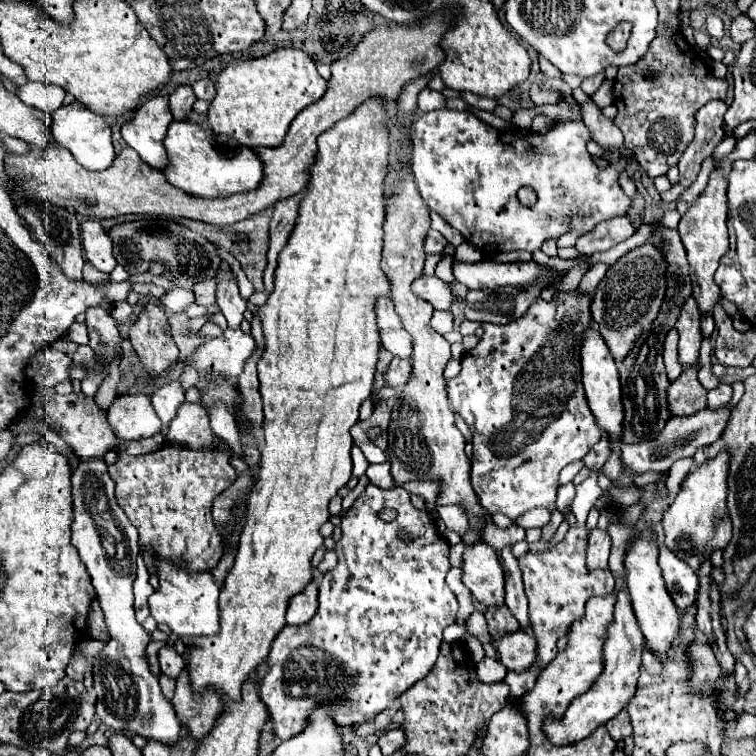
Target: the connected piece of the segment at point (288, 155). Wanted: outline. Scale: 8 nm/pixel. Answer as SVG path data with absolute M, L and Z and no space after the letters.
M433 12L417 24L379 24L367 32L361 42L355 46L349 58L341 58L331 64L331 80L327 92L313 104L307 106L289 126L285 142L277 148L259 148L257 154L265 164L265 178L261 186L253 192L235 194L229 198L207 200L193 198L191 194L181 194L175 186L165 182L163 172L149 168L137 152L131 148L121 150L113 164L103 172L85 170L69 150L53 146L49 150L31 148L25 154L9 152L5 156L5 172L9 178L9 194L13 200L35 202L43 200L59 208L69 208L85 218L117 218L123 214L161 214L161 216L183 216L201 220L215 226L233 224L253 216L269 206L275 206L279 200L301 194L307 184L307 168L313 164L317 152L317 136L331 128L337 120L347 118L357 104L365 102L371 96L383 96L393 102L403 84L431 74L445 60L445 50L441 48L443 36L453 28L451 16L443 12Z

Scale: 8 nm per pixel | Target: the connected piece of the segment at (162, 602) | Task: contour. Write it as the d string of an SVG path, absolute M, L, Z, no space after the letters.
M155 558L157 566L157 576L159 576L159 590L149 598L149 610L151 616L157 620L157 624L167 624L169 630L177 636L211 636L217 634L219 630L219 606L217 606L217 596L219 596L219 586L213 580L211 572L187 572L181 566L173 566L171 562L161 562Z

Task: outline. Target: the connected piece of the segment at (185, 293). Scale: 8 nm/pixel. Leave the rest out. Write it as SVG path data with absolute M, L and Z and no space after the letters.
M173 288L163 296L163 306L171 312L185 312L195 304L195 294L191 288Z

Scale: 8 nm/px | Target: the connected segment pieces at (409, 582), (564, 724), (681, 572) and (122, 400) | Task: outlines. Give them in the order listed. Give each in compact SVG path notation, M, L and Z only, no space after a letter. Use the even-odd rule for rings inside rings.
M369 484L365 488L365 492L353 502L351 510L341 518L341 530L343 530L343 538L337 542L335 546L335 552L337 552L337 566L335 570L327 572L321 582L319 582L319 608L317 608L317 614L307 622L307 624L301 624L301 626L285 626L273 640L271 644L271 652L267 656L267 660L255 670L255 684L257 684L257 690L259 690L259 698L261 702L265 702L267 706L267 712L269 712L269 720L273 722L273 734L283 742L283 740L289 740L293 738L295 734L299 734L305 726L307 726L307 718L309 718L309 712L313 708L317 708L319 704L327 704L331 702L331 710L333 710L333 718L339 726L357 726L373 716L377 716L379 712L383 712L385 708L391 706L391 702L401 696L407 688L411 688L415 682L419 682L421 678L425 678L435 662L437 662L437 656L439 656L439 646L443 642L443 630L447 626L451 626L455 622L455 614L457 614L457 598L455 594L449 590L447 582L445 582L445 576L451 568L449 564L449 544L445 542L443 536L439 536L437 528L435 528L435 520L429 516L427 510L417 510L411 500L409 500L409 494L397 486L393 490L383 490L379 486L373 486ZM383 508L391 508L397 512L395 520L393 522L383 522L377 518L377 514L383 510ZM405 530L409 532L411 536L411 542L403 542L397 534Z
M619 590L615 598L617 598L617 602L615 602L613 620L607 626L607 638L603 644L601 676L593 682L593 686L585 694L581 694L579 698L575 698L569 704L569 708L561 720L545 720L545 724L543 724L547 738L557 746L587 738L597 726L601 726L607 720L611 720L613 716L617 716L635 694L639 668L641 668L641 654L643 654L643 634L637 626L637 618L633 614L629 594L625 590Z
M659 546L659 566L663 570L667 592L671 594L675 606L685 612L689 606L695 604L697 598L697 574L665 546Z
M125 394L113 400L107 418L121 440L149 438L161 432L161 420L145 394Z

